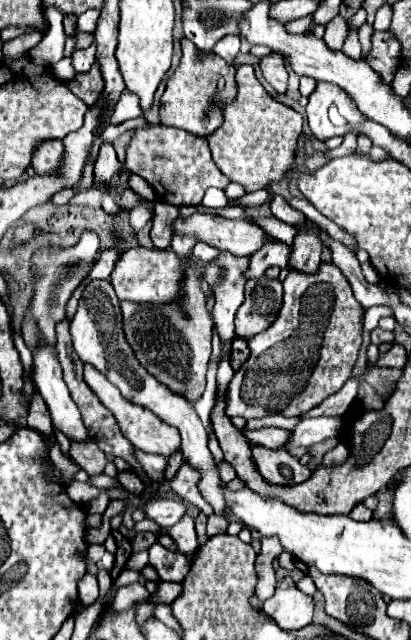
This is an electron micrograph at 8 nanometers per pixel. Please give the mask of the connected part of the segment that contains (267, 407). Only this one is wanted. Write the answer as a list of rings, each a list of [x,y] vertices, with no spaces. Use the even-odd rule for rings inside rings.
[[[320,262],[320,268],[312,274],[290,268],[284,280],[284,302],[274,324],[248,340],[250,356],[228,386],[226,414],[242,418],[264,418],[272,414],[286,418],[302,416],[330,394],[336,394],[352,376],[362,346],[362,318],[364,308],[354,298],[350,282],[334,262]],[[302,332],[314,332],[316,340],[302,348]],[[308,350],[314,352],[314,358],[302,360],[302,370],[296,374],[296,356],[298,352],[310,356]]]

